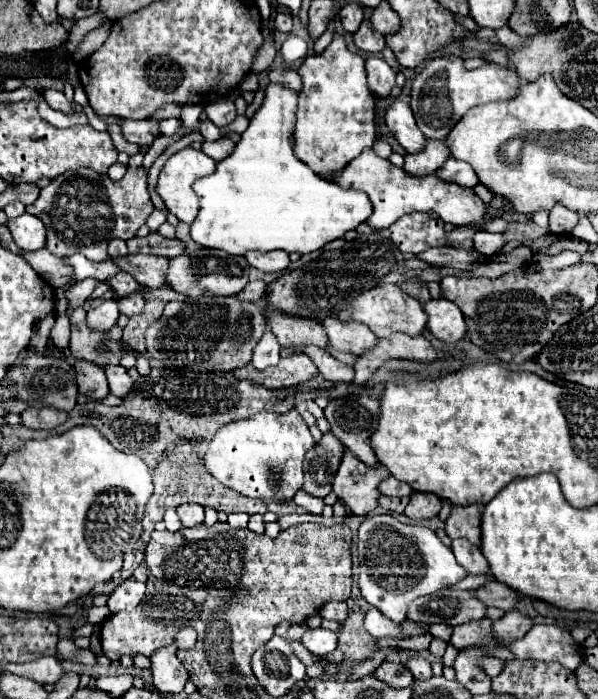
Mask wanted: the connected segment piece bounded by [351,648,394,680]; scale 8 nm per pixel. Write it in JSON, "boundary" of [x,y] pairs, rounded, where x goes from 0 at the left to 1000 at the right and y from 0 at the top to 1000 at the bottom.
{"boundary":[[[644,927],[644,930],[637,930],[630,933],[630,937],[622,941],[622,944],[614,944],[612,947],[602,948],[590,956],[590,963],[587,964],[587,970],[590,973],[605,970],[615,964],[624,964],[632,953],[639,948],[644,938],[659,928]]]}

